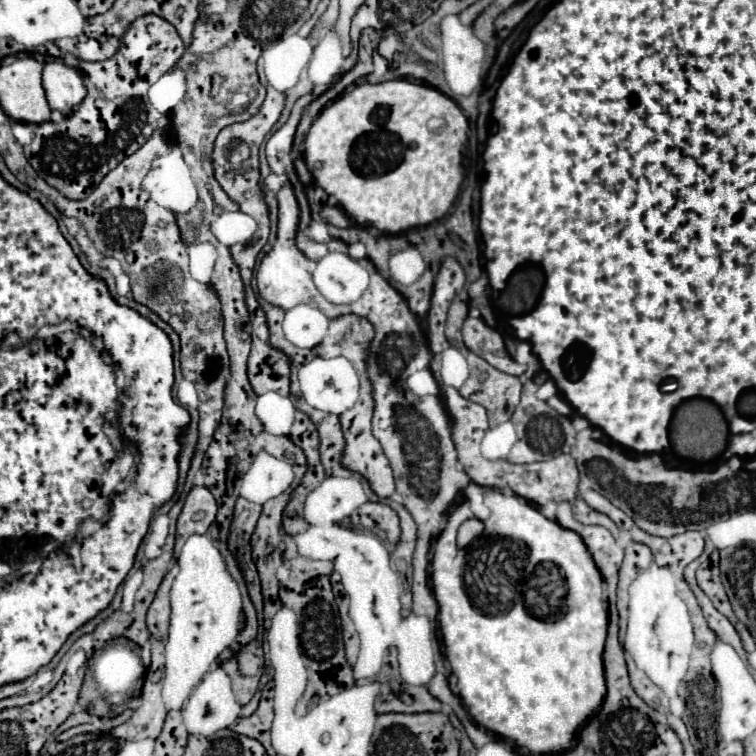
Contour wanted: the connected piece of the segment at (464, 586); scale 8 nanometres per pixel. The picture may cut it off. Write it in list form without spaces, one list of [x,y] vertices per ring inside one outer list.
[[[490,489],[484,495],[484,505],[490,509],[490,517],[484,519],[484,533],[480,539],[474,539],[472,545],[460,549],[456,545],[456,533],[462,521],[466,519],[476,519],[476,515],[470,509],[468,501],[458,503],[446,519],[446,525],[442,533],[438,535],[434,549],[432,549],[432,593],[438,601],[438,623],[440,623],[440,633],[444,641],[444,653],[450,663],[452,673],[458,679],[458,695],[462,697],[464,705],[468,707],[470,715],[474,721],[504,739],[514,741],[518,747],[528,749],[532,755],[546,755],[546,753],[558,753],[566,751],[572,747],[574,733],[582,727],[584,719],[594,713],[594,709],[602,703],[606,695],[606,679],[604,679],[604,667],[602,667],[602,651],[604,651],[604,641],[606,641],[606,627],[608,627],[608,601],[604,597],[604,581],[602,575],[598,573],[598,567],[594,565],[594,559],[590,557],[582,537],[570,529],[562,529],[556,521],[546,519],[536,505],[526,501],[524,497],[518,497],[514,493],[504,495],[498,489]]]

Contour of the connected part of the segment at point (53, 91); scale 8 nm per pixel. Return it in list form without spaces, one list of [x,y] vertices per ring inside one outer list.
[[[46,61],[42,71],[42,87],[50,109],[58,109],[68,115],[86,97],[86,87],[78,69],[64,65],[62,61]]]

